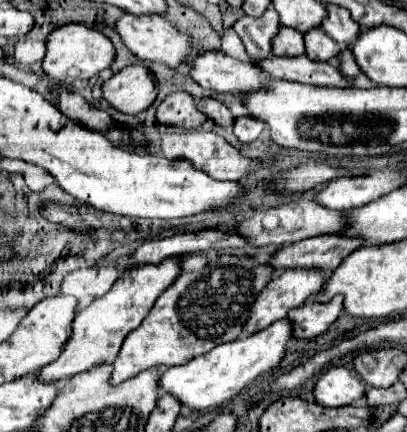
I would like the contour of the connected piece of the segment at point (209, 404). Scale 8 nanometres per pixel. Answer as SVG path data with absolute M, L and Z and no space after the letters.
M282 318L268 326L268 330L260 330L260 334L248 334L234 342L226 342L210 350L208 354L200 354L186 362L184 366L166 368L160 376L160 388L176 396L184 406L204 410L218 408L236 394L240 394L248 384L252 384L258 376L272 372L286 356L288 342L294 340L292 320Z

